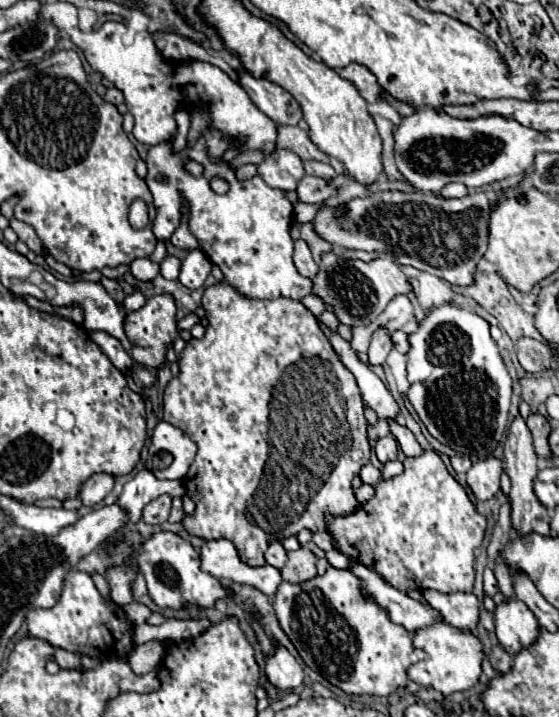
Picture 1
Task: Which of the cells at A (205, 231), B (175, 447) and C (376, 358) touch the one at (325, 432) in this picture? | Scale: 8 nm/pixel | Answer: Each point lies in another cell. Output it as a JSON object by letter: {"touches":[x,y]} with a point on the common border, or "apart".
{"A":{"touches":[259,298]},"B":{"touches":[190,438]},"C":"apart"}

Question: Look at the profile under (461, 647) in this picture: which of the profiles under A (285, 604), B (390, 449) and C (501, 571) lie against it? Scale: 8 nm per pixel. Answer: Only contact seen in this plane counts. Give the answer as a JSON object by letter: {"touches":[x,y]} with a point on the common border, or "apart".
{"A":{"touches":[416,661]},"B":"apart","C":"apart"}

